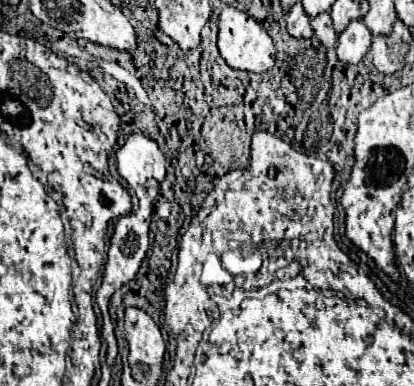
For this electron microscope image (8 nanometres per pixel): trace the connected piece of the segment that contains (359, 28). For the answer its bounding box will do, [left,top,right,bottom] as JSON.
[336,20,372,64]

